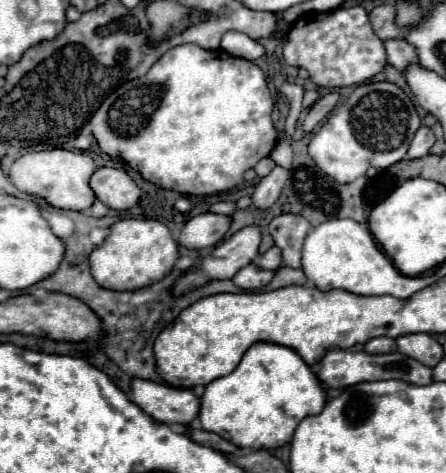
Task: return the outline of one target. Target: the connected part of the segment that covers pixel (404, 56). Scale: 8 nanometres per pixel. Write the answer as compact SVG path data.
M389 40L385 42L389 64L395 66L399 72L405 72L409 66L419 64L417 50L407 40Z

